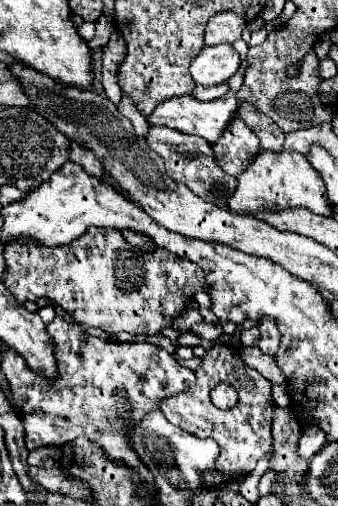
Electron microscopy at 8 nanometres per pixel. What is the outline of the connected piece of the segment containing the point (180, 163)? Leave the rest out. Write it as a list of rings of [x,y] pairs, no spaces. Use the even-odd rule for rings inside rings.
[[[150,126],[146,140],[148,140],[148,146],[164,158],[166,174],[170,178],[174,178],[176,182],[188,184],[188,188],[194,194],[198,194],[200,198],[204,198],[216,206],[226,206],[226,198],[218,198],[218,202],[214,202],[214,198],[210,198],[210,182],[214,182],[214,178],[218,178],[218,182],[228,186],[228,190],[230,190],[228,194],[232,194],[236,188],[236,178],[228,176],[224,170],[218,170],[218,164],[214,162],[214,152],[204,138],[198,138],[192,134],[182,134],[178,130],[170,130],[166,126]]]

